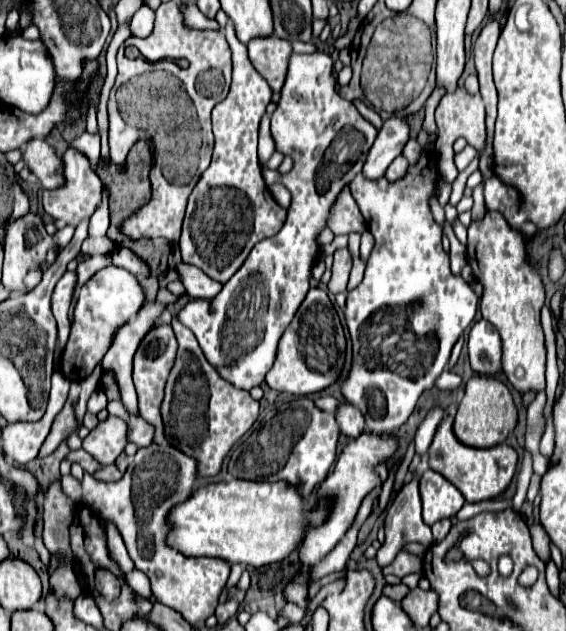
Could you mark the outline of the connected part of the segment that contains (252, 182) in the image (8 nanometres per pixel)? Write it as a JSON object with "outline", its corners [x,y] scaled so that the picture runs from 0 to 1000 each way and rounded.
{"outline":[[[410,33],[399,36],[396,49],[410,81],[410,135],[403,154],[375,176],[375,258],[332,312],[318,376],[325,417],[343,417],[385,448],[399,448],[424,426],[445,391],[463,379],[484,376],[505,350],[505,331],[481,315],[463,284],[463,261],[452,246],[456,195],[470,179],[481,144],[463,119],[445,106],[435,71],[420,65]]]}

